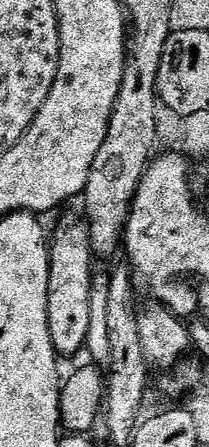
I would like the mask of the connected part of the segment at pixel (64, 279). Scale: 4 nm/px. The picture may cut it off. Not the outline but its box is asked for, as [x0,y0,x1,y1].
[46,211,93,355]

